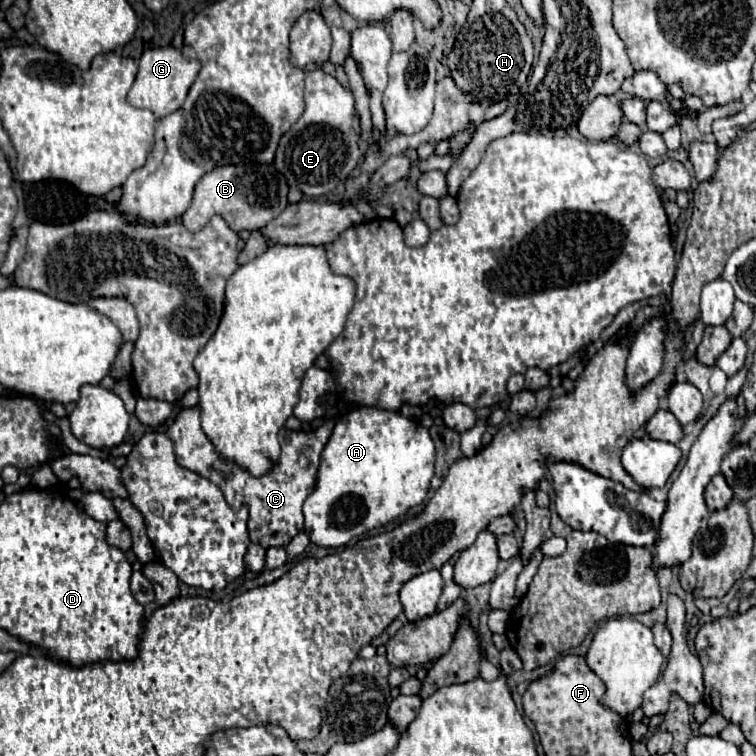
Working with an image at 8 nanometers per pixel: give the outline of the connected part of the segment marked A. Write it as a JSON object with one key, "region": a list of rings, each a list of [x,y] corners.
{"region":[[[357,407],[333,429],[323,453],[317,487],[303,505],[305,533],[319,547],[343,547],[351,539],[405,515],[429,493],[435,445],[429,431],[397,411]]]}

